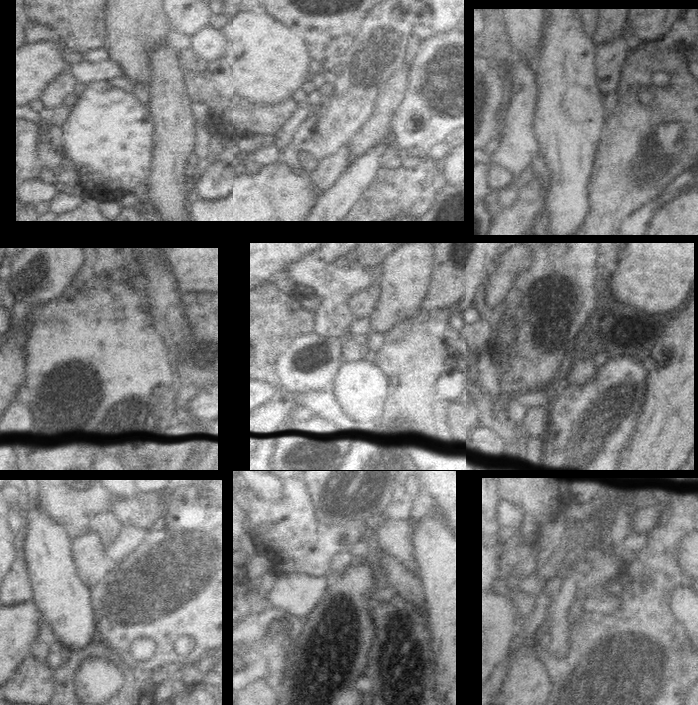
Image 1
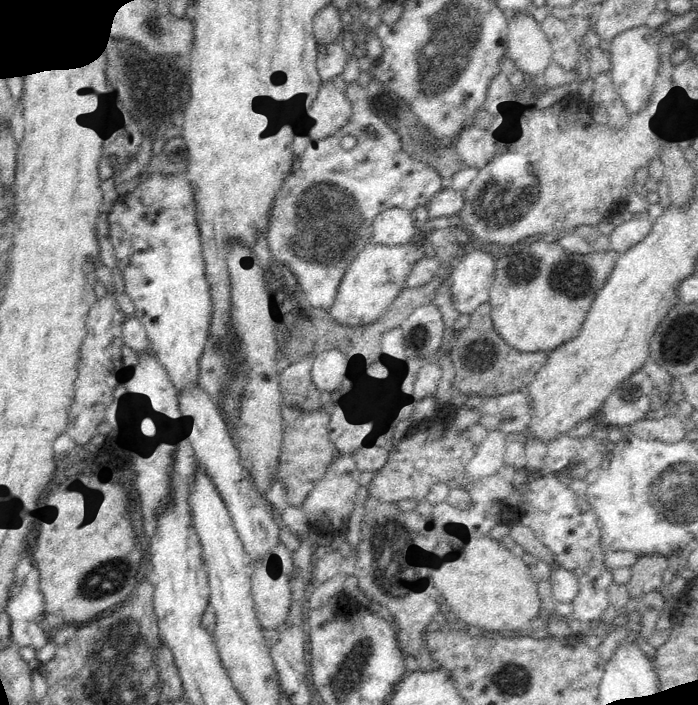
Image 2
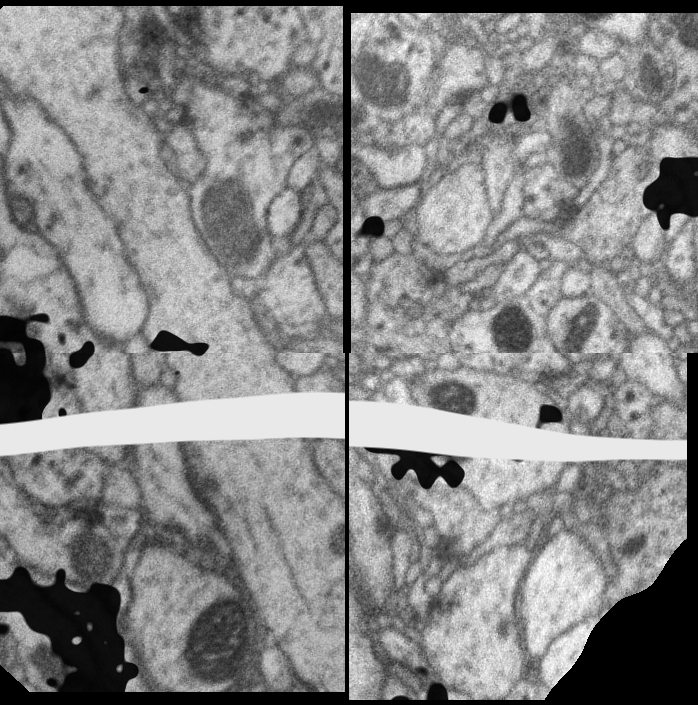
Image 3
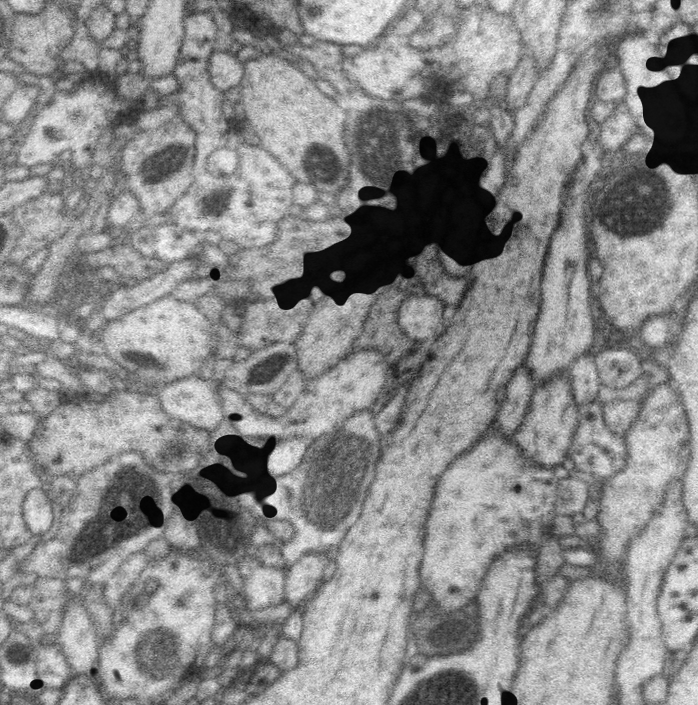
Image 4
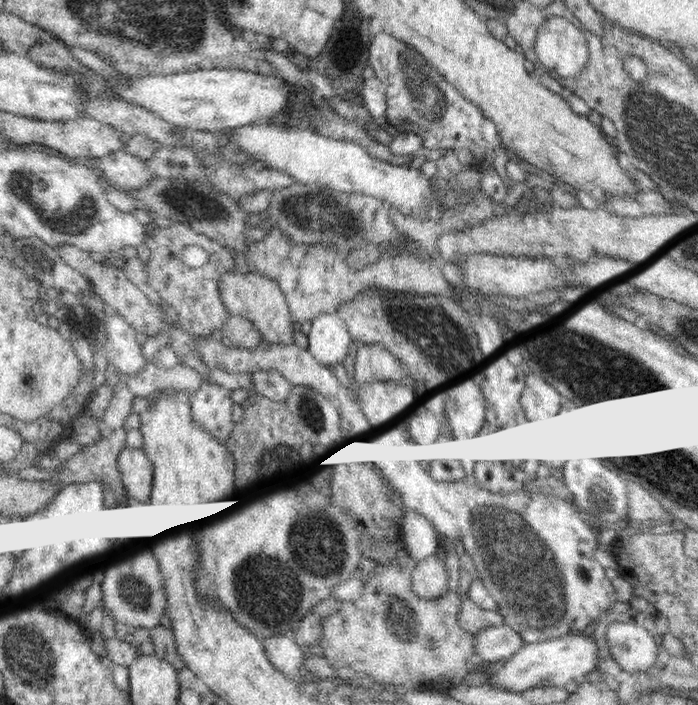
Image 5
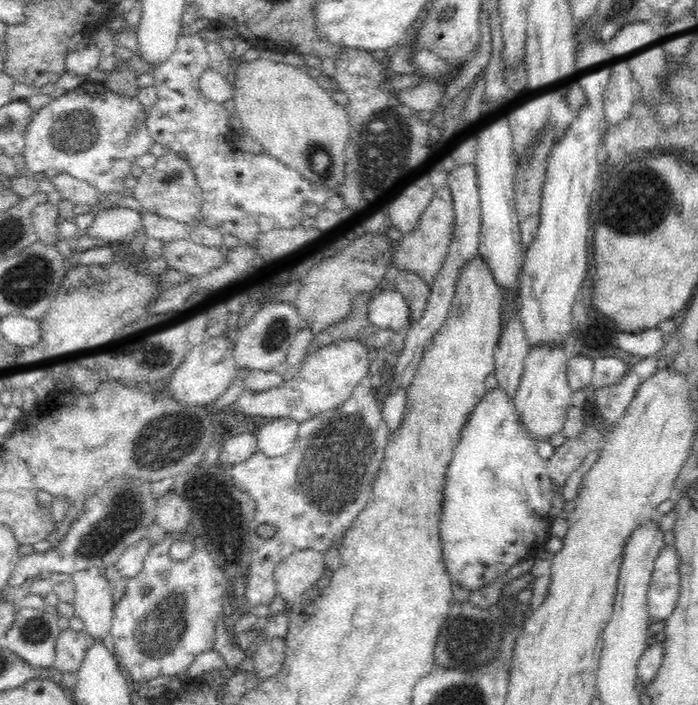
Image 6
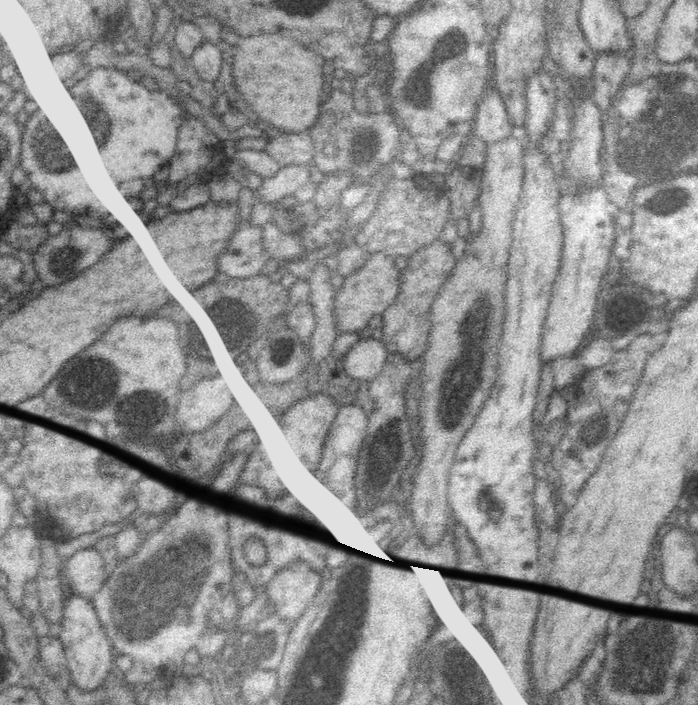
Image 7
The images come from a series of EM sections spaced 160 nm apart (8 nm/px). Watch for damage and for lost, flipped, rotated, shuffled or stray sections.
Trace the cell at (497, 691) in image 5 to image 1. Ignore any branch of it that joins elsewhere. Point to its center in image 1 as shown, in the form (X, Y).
(18, 588)

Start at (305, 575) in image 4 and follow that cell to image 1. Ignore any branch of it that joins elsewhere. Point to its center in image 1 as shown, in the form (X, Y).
(298, 593)

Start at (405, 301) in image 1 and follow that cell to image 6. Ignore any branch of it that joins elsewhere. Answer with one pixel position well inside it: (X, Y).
(331, 287)

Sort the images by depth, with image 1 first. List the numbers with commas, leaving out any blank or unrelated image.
1, 5, 7, 2, 6, 4, 3

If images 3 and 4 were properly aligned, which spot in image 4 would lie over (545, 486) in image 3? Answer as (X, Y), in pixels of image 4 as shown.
(288, 72)

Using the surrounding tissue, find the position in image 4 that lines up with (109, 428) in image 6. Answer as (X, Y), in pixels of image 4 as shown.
(113, 428)

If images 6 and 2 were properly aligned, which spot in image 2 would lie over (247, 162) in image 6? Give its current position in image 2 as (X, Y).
(508, 518)

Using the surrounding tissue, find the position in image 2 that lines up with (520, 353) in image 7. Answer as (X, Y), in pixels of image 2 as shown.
(193, 400)

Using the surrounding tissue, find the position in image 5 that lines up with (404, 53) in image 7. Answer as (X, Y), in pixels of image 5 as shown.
(21, 232)

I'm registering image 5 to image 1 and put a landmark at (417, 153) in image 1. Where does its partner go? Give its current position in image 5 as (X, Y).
(137, 236)

